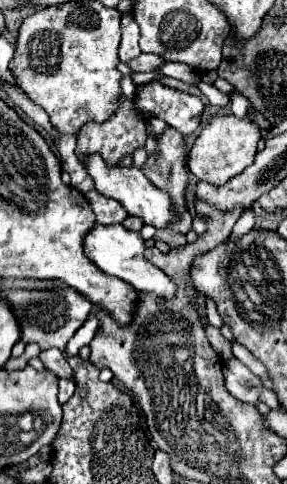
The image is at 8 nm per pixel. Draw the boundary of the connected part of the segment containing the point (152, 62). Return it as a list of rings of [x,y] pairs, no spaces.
[[[140,54],[128,66],[134,72],[152,72],[152,70],[158,70],[162,64],[164,64],[164,58],[160,58],[158,54]]]

